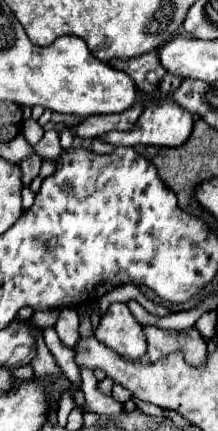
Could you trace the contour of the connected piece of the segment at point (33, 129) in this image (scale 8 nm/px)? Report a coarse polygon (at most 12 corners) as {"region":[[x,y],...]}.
{"region":[[33,119],[23,123],[23,135],[29,145],[37,145],[43,129]]}

